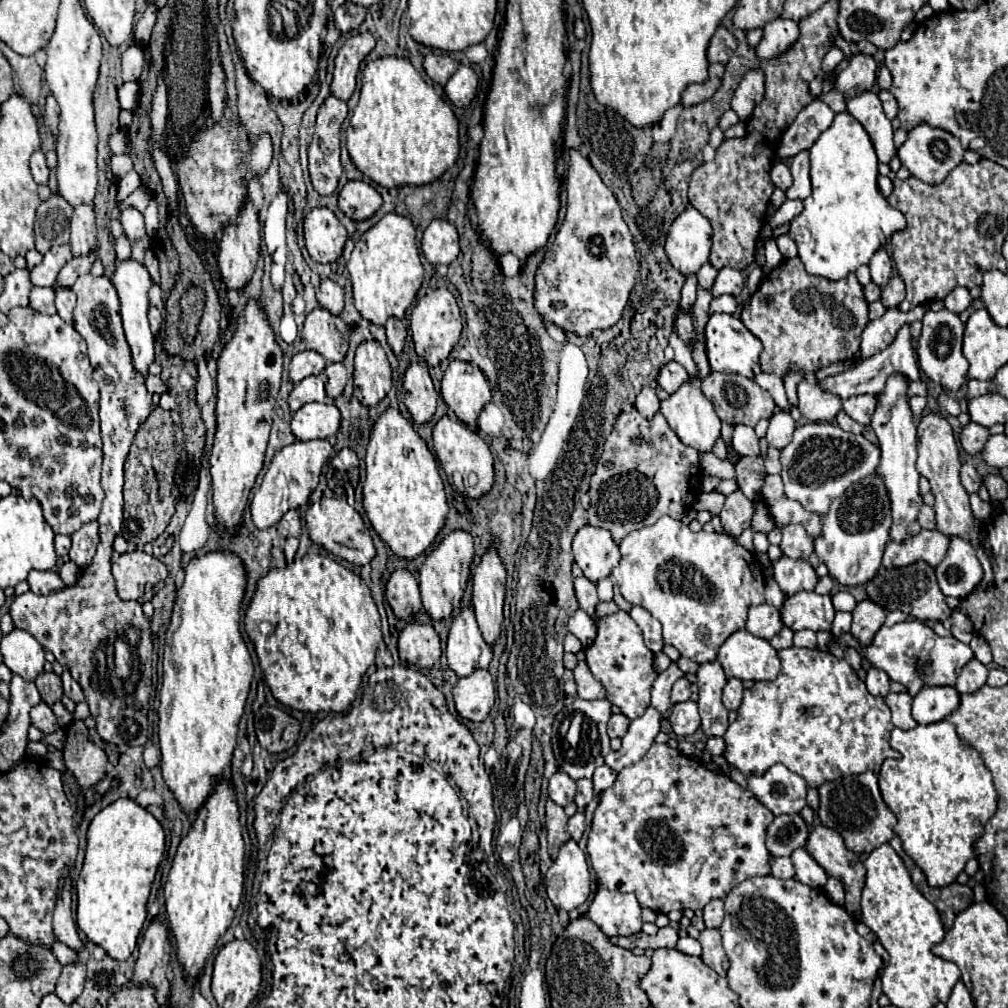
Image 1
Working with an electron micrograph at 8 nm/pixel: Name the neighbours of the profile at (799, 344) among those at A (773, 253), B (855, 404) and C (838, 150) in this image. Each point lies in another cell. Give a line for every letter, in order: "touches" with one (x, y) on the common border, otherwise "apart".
A: touches (775, 267)
B: apart
C: touches (820, 276)

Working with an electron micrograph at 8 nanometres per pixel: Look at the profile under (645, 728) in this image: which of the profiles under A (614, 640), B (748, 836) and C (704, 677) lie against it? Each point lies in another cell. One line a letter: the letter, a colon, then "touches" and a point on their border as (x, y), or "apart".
A: touches (642, 714)
B: touches (638, 760)
C: apart

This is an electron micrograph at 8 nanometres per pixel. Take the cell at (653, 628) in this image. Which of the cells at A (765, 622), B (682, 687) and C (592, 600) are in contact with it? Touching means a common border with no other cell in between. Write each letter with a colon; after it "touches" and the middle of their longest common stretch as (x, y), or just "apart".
A: apart
B: apart
C: apart

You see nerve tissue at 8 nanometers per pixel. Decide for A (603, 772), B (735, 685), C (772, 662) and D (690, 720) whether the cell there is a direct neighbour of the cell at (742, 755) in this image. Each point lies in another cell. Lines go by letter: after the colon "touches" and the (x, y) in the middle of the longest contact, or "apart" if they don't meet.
A: apart
B: touches (741, 699)
C: touches (779, 671)
D: apart

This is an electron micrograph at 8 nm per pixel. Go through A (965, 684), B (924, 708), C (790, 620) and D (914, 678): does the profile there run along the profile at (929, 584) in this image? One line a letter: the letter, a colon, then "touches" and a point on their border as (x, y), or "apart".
A: apart
B: apart
C: apart
D: touches (920, 620)

